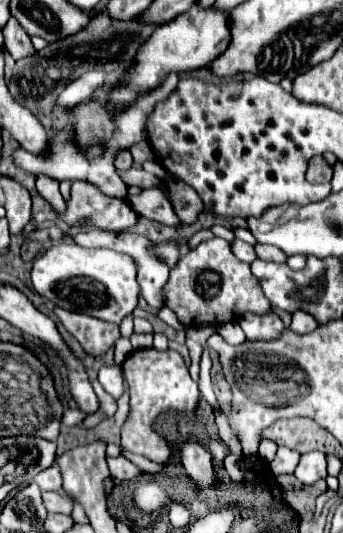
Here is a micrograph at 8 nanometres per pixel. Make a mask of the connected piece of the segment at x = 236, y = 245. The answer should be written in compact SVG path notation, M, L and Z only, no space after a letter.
M233 240L231 250L233 250L233 254L235 254L241 262L247 262L247 264L251 264L251 262L257 258L253 246L247 244L247 242L243 242L243 240Z

